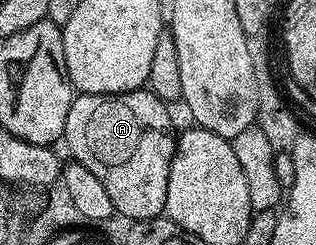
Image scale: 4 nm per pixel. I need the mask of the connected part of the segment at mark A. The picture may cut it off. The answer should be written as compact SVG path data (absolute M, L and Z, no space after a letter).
M138 89L135 91L125 91L122 95L83 95L78 94L73 100L71 109L67 109L67 125L63 136L63 143L69 146L69 151L76 162L83 164L87 169L91 169L91 173L95 173L95 177L99 179L103 185L103 189L107 193L107 197L111 201L114 212L118 216L129 219L128 221L140 221L142 219L156 219L164 212L165 202L167 201L167 177L171 169L171 161L173 160L173 152L175 150L175 130L173 131L173 123L169 120L170 108L159 97L155 97L153 92L148 89Z

